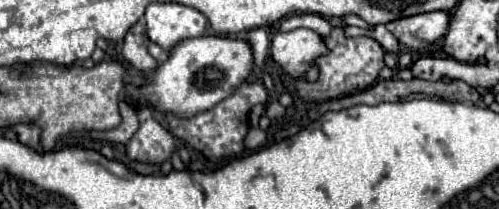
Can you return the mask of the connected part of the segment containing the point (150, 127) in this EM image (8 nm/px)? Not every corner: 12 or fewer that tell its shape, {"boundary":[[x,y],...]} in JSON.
{"boundary":[[148,109],[126,153],[138,163],[162,165],[176,151],[174,137]]}

